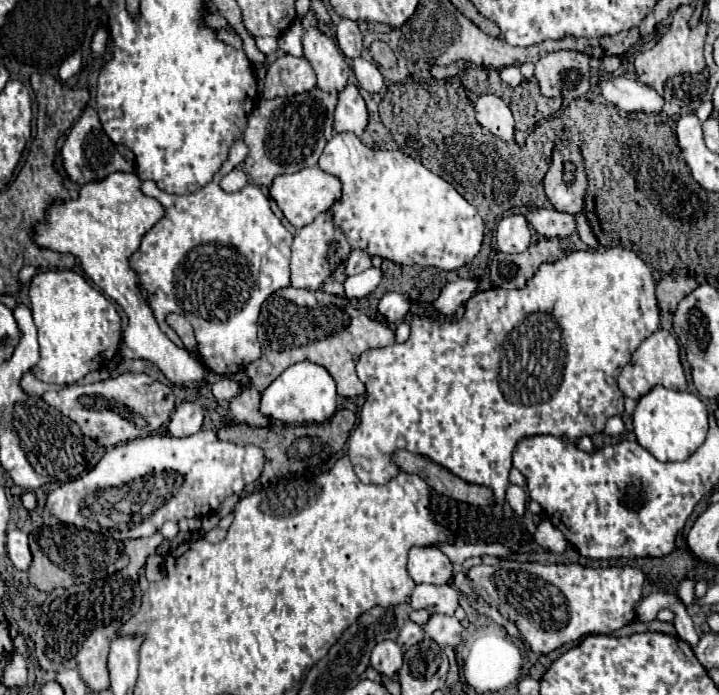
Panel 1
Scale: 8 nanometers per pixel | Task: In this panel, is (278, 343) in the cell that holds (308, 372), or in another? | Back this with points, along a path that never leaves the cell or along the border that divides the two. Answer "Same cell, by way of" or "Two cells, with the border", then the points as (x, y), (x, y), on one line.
Two cells, with the border (259, 401), (263, 388), (268, 387), (290, 365), (300, 361), (311, 361), (325, 367), (336, 382), (337, 396), (339, 398)

